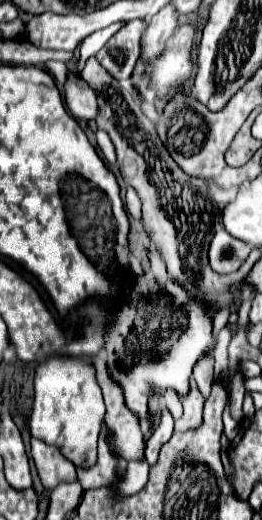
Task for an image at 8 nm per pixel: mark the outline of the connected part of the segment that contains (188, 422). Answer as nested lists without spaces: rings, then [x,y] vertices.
[[[190,379],[190,391],[182,397],[182,405],[184,405],[184,415],[176,421],[176,431],[178,429],[192,429],[198,427],[202,423],[202,405],[204,405],[204,397],[196,385],[194,379]]]

